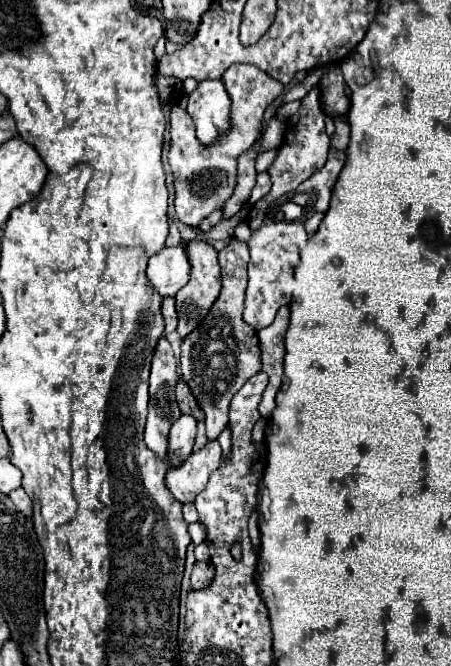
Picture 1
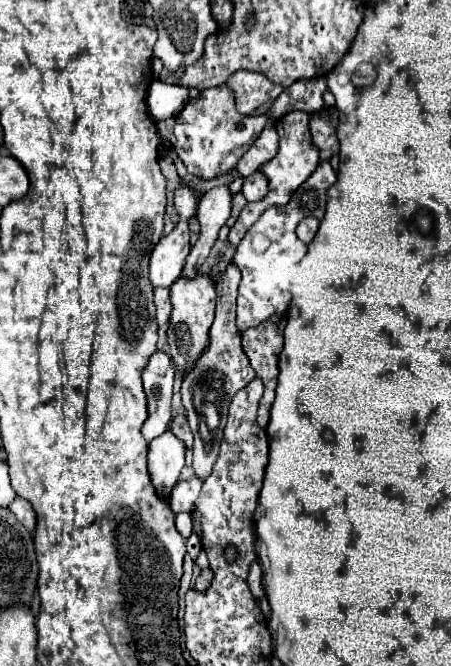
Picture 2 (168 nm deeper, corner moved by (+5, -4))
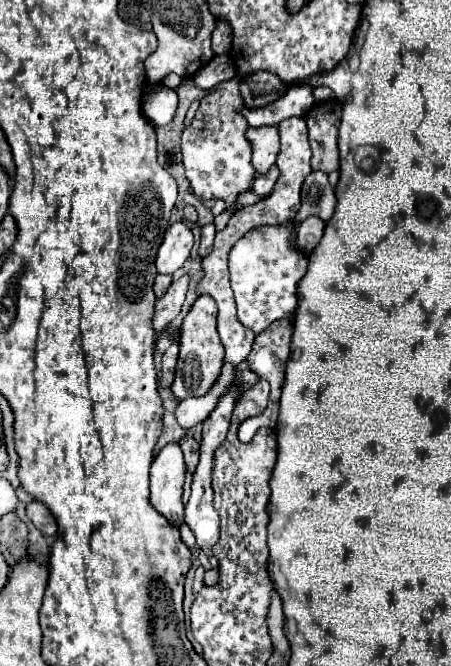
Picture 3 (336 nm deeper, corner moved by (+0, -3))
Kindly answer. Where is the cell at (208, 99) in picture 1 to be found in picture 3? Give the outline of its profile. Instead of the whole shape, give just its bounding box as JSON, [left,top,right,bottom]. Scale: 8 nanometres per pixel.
[181,76,255,208]

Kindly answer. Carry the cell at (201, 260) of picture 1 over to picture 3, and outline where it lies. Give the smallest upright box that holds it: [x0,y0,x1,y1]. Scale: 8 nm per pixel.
[171,294,225,400]

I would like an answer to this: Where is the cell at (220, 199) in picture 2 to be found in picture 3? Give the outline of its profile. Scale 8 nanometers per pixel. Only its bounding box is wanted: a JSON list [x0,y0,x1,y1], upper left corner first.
[153,274,191,336]

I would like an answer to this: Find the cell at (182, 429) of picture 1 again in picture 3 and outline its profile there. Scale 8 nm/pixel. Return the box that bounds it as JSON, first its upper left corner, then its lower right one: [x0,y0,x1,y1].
[151,444,185,524]

